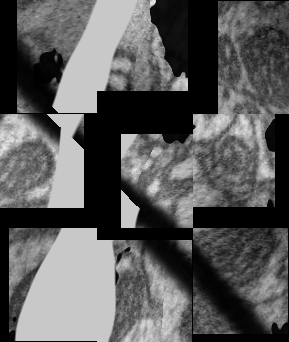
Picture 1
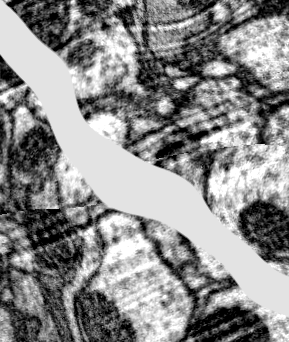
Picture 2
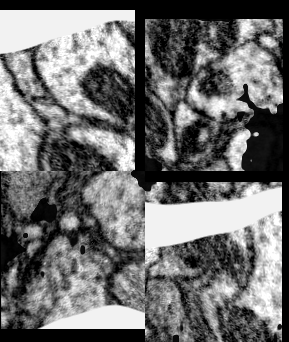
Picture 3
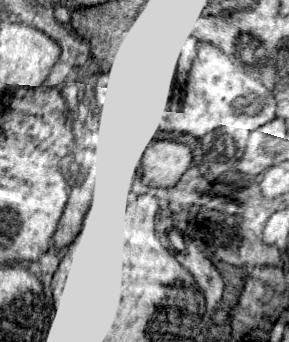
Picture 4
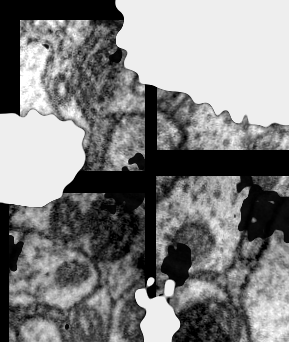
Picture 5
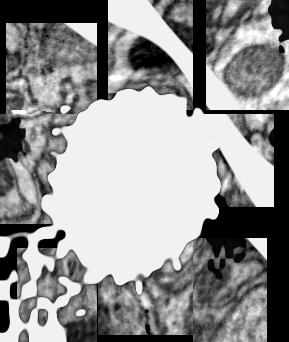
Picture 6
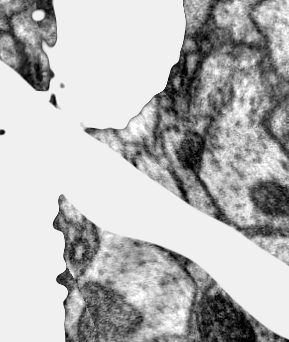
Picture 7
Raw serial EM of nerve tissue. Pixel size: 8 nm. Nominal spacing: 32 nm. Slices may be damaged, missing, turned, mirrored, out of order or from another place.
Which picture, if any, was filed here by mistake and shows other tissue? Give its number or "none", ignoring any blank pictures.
6

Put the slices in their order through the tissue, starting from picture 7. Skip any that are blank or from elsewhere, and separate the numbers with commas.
7, 4, 5, 3, 1, 2

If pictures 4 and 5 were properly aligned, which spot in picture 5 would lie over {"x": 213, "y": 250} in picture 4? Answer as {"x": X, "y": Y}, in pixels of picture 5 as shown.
{"x": 87, "y": 103}

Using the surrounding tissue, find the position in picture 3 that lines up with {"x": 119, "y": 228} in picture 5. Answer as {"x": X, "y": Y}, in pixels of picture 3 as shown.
{"x": 167, "y": 41}

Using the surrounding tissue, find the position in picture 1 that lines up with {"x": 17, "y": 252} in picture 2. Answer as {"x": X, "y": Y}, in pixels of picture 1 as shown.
{"x": 282, "y": 271}

